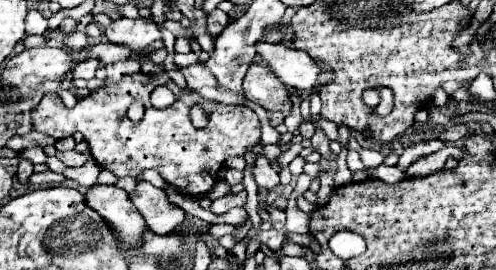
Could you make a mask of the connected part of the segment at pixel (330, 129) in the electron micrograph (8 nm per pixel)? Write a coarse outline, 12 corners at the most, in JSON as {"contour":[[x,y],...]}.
{"contour":[[309,117],[313,125],[321,127],[329,139],[337,139],[337,125],[317,117],[317,123],[313,117]]}

